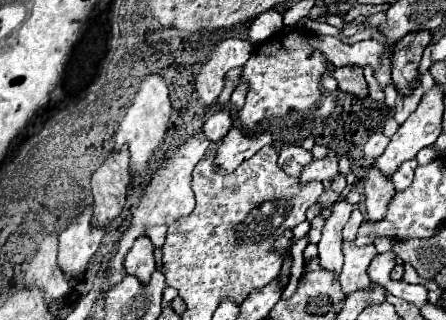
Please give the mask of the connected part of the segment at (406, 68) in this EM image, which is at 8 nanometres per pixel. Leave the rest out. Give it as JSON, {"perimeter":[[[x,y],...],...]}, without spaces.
{"perimeter":[[[410,31],[392,45],[392,83],[398,93],[410,95],[412,89],[420,85],[418,63],[430,41],[430,31]]]}

